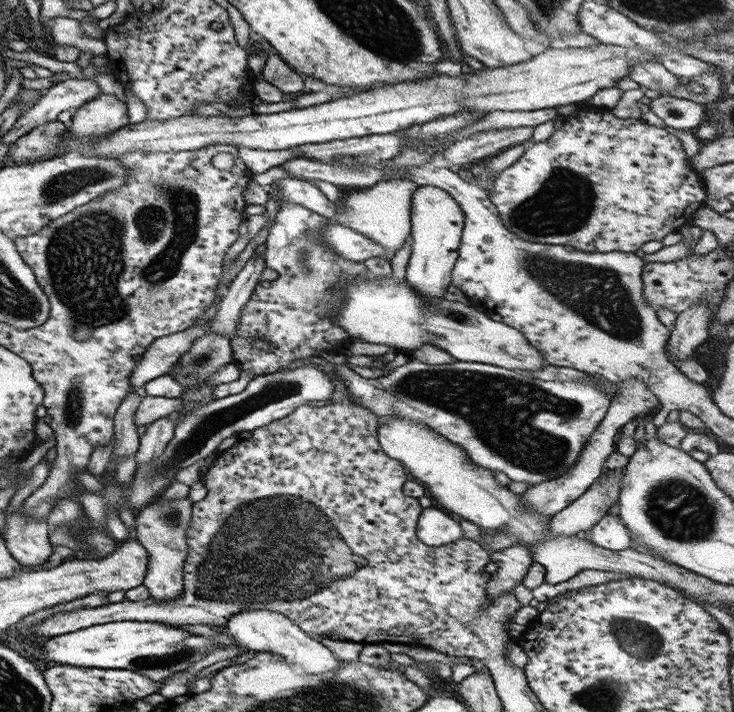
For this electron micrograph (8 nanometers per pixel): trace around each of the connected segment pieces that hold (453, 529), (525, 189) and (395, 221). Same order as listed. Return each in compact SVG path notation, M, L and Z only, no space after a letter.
M426 507L418 514L416 537L429 547L442 547L444 544L464 538L459 524L435 507Z
M578 108L577 112L562 116L563 124L554 130L550 137L543 142L530 142L524 145L522 155L508 168L496 174L492 187L486 190L488 199L498 212L501 224L515 237L539 244L572 246L580 252L625 252L635 253L643 243L651 240L661 241L665 234L675 230L683 230L691 223L694 212L704 204L704 188L699 173L688 163L688 158L675 135L665 131L664 127L655 127L640 119L619 119L606 108Z
M383 179L370 187L346 189L336 205L331 221L360 232L385 251L395 253L410 236L410 210L413 191L418 186L409 179Z

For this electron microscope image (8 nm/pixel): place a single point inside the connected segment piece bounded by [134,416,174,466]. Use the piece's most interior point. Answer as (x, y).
(152, 442)

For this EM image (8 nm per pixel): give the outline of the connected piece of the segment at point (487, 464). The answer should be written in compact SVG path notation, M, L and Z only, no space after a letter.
M409 361L389 371L383 378L361 378L347 367L347 362L335 364L335 375L343 381L350 402L366 408L377 419L394 416L409 422L420 422L433 432L458 444L477 465L491 471L501 471L513 482L526 482L528 486L559 478L578 462L582 448L597 428L608 409L609 400L601 387L593 381L587 383L545 382L527 377L520 370L507 370L479 362L453 361L431 365Z

